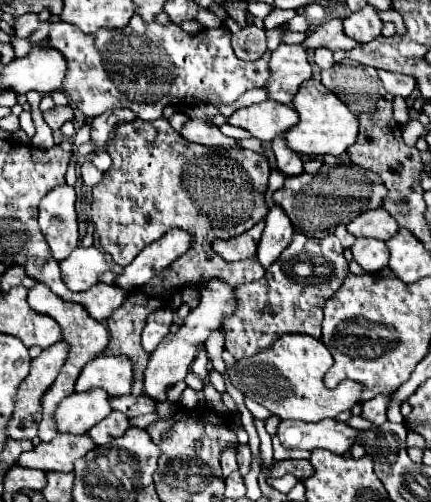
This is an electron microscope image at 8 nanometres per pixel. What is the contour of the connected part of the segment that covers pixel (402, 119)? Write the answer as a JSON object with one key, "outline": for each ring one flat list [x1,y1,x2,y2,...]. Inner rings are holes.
{"outline":[[395,96,395,98,393,98,393,112,395,112,395,120,397,120,401,126,405,126,405,124,411,120,407,102,405,102,405,98,401,98,401,96]]}

